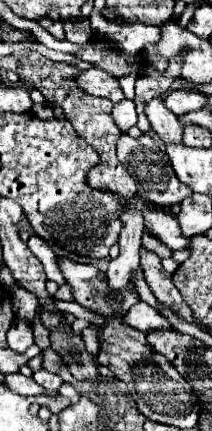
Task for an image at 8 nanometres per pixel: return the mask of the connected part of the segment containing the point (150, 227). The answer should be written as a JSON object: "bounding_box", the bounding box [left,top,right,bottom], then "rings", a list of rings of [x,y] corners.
{"bounding_box":[135,203,189,249],"rings":[[[135,203],[145,215],[145,229],[153,233],[159,241],[163,241],[169,249],[185,249],[189,247],[189,237],[181,237],[181,229],[177,225],[177,217],[171,213],[161,213],[161,211],[151,211],[143,207],[143,203]]]}

